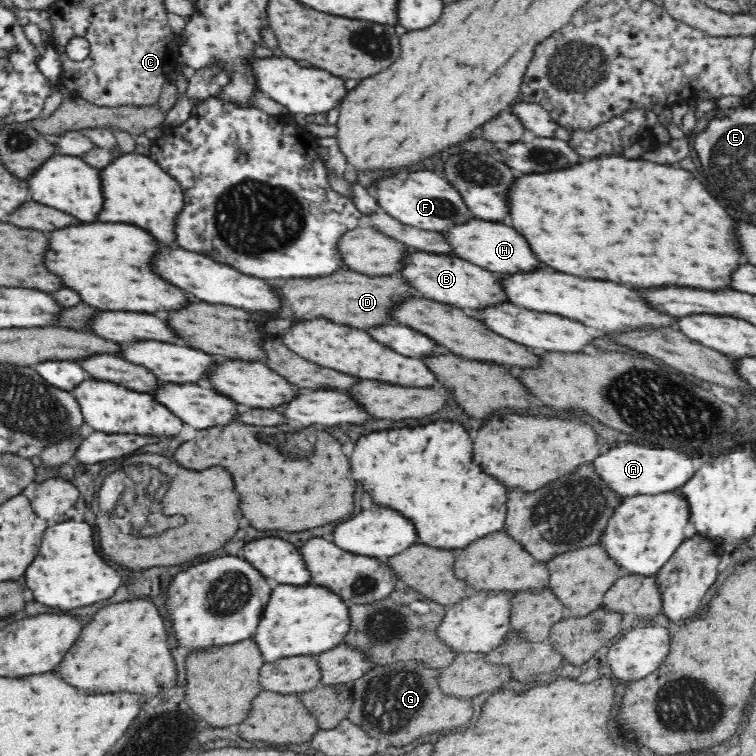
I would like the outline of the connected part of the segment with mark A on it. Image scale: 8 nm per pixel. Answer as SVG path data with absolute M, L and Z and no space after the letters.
M622 444L618 448L612 448L606 454L600 454L594 460L594 470L600 476L600 480L612 488L616 496L638 496L638 494L662 494L662 492L674 492L680 486L684 486L694 476L692 460L688 460L684 454L664 448L644 448L636 444Z

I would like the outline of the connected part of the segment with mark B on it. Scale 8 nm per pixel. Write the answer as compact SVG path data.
M409 251L408 260L404 270L399 273L410 280L416 290L422 294L438 300L438 302L448 302L458 308L474 308L474 310L484 310L484 308L494 308L498 304L508 304L510 298L506 294L506 288L498 276L486 268L482 268L468 260L460 260L454 256L442 256L441 254L428 254L420 251Z

